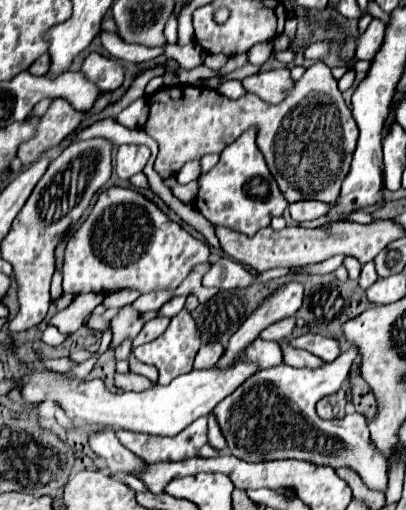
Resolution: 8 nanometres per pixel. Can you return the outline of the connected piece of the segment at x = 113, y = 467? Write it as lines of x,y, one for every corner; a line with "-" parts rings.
102,429
98,433
90,433
88,435
88,443
90,449
108,461
108,467
112,473
132,473
134,469
142,469
144,461
140,457
136,457
132,451
128,451
114,435
112,429

